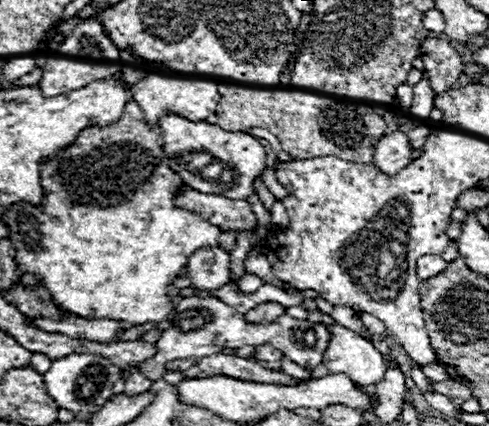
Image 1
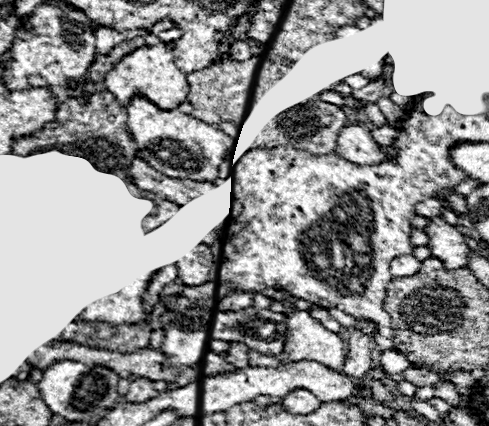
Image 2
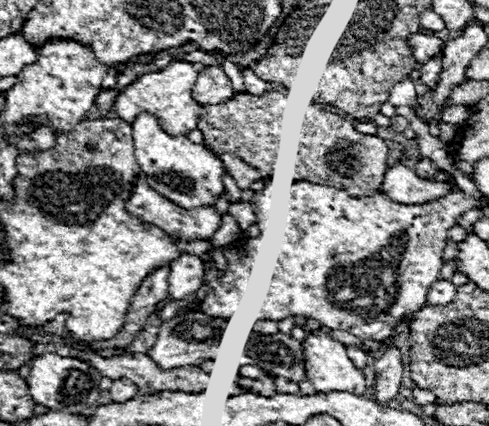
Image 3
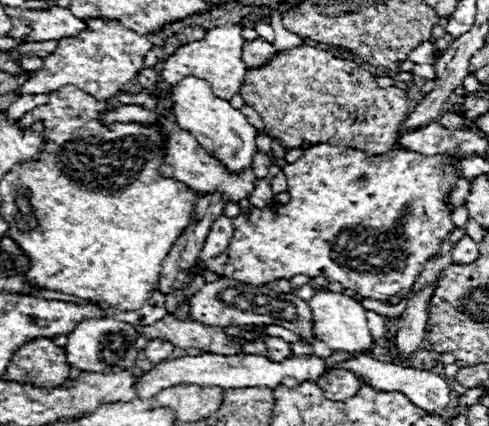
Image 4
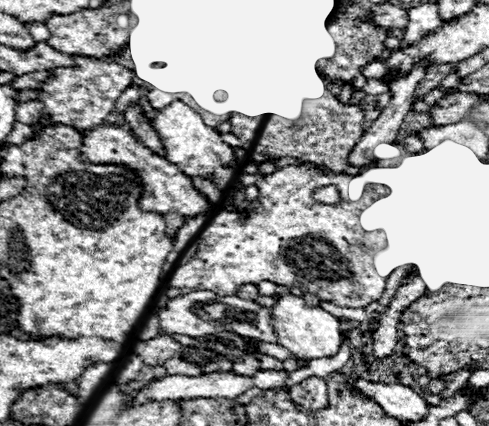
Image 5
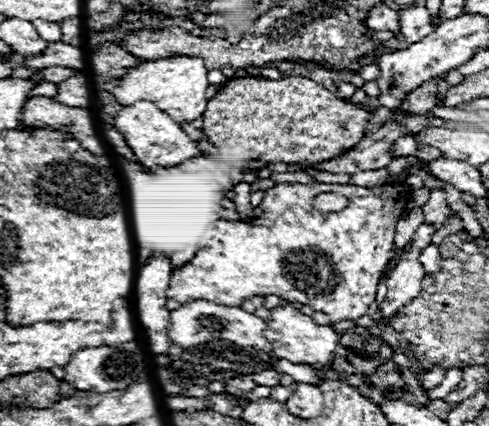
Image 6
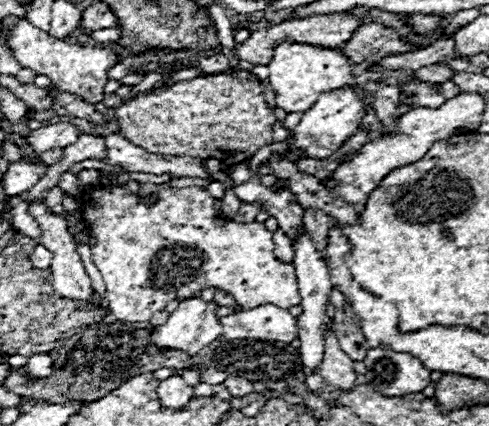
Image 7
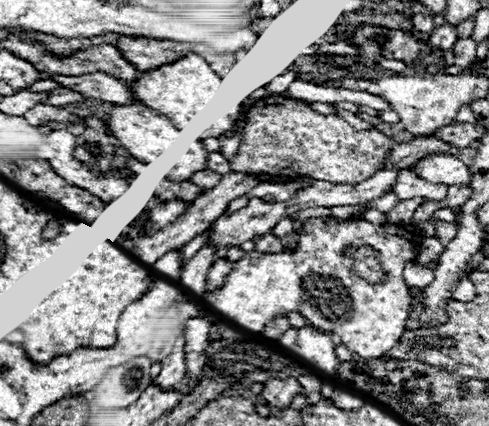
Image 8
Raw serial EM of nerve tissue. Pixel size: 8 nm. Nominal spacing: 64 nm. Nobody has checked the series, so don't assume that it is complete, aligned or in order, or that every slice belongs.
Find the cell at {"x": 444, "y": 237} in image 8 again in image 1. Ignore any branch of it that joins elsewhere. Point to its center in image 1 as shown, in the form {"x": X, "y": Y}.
{"x": 479, "y": 250}

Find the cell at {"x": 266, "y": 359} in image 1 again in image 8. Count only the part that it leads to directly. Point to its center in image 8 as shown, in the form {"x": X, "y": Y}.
{"x": 279, "y": 392}

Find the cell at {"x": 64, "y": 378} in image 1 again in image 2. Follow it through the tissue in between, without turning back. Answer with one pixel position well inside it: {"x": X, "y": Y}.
{"x": 82, "y": 395}

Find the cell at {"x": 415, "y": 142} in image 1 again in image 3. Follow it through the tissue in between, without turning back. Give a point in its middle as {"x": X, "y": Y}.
{"x": 426, "y": 168}

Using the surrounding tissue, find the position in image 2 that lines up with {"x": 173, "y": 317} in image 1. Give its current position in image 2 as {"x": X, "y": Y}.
{"x": 167, "y": 318}

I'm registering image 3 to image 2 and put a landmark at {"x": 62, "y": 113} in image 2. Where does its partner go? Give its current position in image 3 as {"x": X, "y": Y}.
{"x": 70, "y": 138}

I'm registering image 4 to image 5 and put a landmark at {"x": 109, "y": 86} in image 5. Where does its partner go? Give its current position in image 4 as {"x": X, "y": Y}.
{"x": 126, "y": 56}

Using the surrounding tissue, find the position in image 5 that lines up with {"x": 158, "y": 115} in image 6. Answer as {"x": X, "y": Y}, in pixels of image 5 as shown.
{"x": 191, "y": 114}

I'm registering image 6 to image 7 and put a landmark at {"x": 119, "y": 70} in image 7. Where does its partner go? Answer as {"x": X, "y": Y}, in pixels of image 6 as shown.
{"x": 357, "y": 70}

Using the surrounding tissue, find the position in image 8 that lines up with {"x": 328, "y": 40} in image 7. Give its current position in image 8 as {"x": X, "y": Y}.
{"x": 156, "y": 63}

